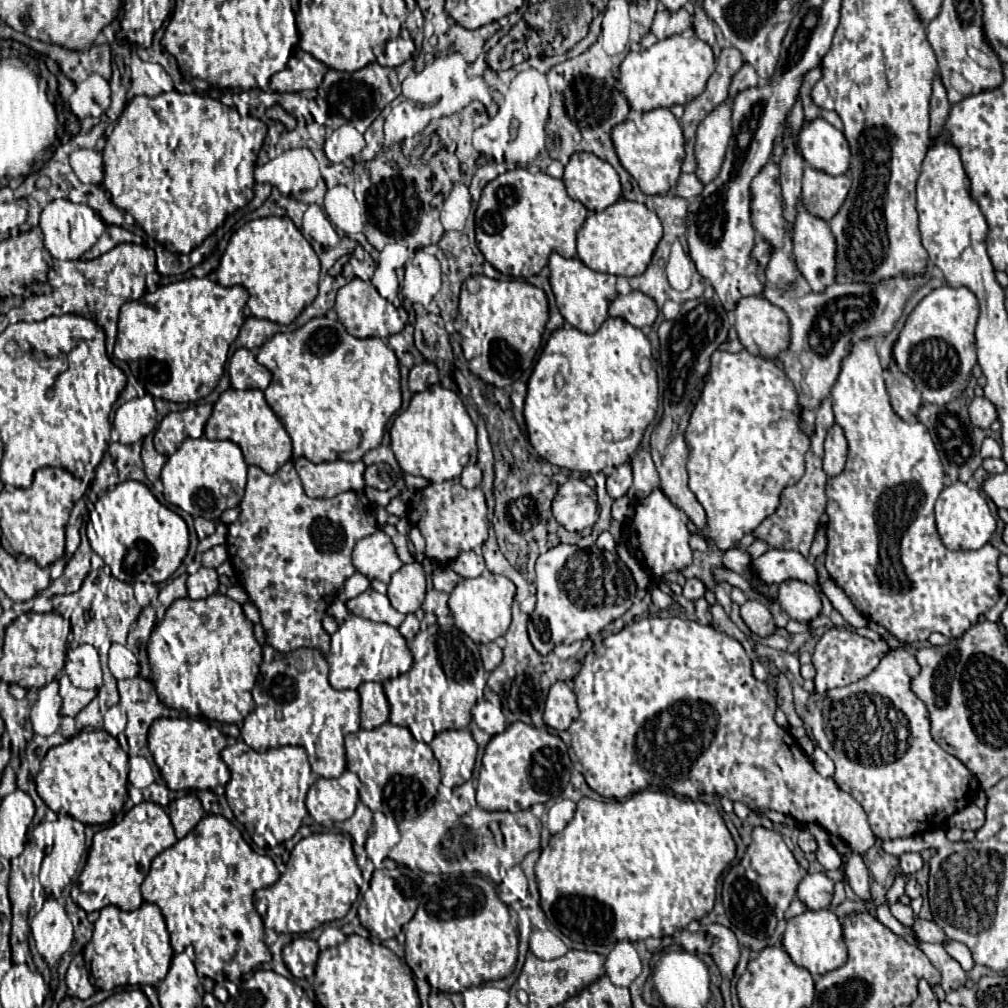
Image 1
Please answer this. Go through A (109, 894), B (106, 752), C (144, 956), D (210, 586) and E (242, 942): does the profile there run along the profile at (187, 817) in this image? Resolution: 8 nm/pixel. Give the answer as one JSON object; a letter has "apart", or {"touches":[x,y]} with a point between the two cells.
{"A":{"touches":[172,824]},"B":"apart","C":"apart","D":"apart","E":{"touches":[192,829]}}

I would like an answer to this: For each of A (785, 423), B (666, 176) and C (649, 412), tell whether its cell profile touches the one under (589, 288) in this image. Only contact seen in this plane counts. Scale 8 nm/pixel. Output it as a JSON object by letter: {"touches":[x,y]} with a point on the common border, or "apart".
{"A":"apart","B":"apart","C":{"touches":[587,332]}}

